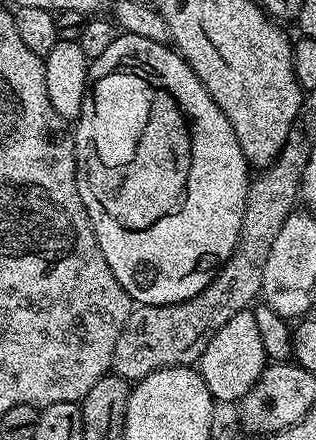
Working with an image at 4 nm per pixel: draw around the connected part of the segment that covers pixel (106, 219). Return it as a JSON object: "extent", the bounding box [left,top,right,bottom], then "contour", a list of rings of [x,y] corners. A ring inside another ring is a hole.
{"extent":[72,34,252,306],"contour":[[[120,34],[114,39],[112,46],[108,46],[108,50],[104,50],[104,54],[100,54],[100,58],[96,58],[89,65],[84,106],[72,135],[76,154],[76,182],[80,198],[84,202],[84,210],[88,210],[88,218],[94,227],[96,242],[104,254],[104,262],[108,262],[112,274],[116,274],[116,282],[124,286],[131,301],[138,306],[179,304],[200,294],[200,290],[208,286],[208,282],[226,263],[236,246],[246,209],[246,195],[250,189],[252,168],[244,150],[240,150],[240,142],[236,138],[236,130],[232,130],[232,122],[228,122],[224,110],[216,106],[216,102],[208,94],[198,75],[190,69],[186,59],[166,44],[152,42],[139,36]]]}

